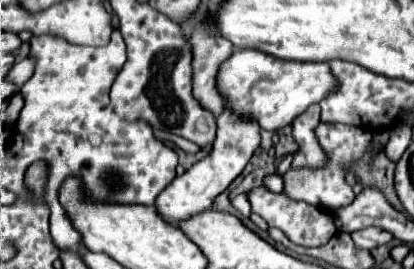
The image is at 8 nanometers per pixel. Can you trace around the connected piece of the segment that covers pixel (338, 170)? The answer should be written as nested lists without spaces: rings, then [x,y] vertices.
[[[321,123],[315,133],[317,133],[317,139],[319,139],[319,145],[323,147],[323,151],[327,155],[325,167],[319,167],[317,171],[313,171],[309,167],[303,167],[303,169],[291,167],[287,173],[281,175],[283,177],[283,195],[289,195],[289,199],[307,201],[307,203],[317,205],[317,207],[335,207],[335,209],[345,207],[355,199],[353,189],[345,181],[345,175],[359,159],[363,159],[365,151],[369,149],[371,131],[367,127]]]

